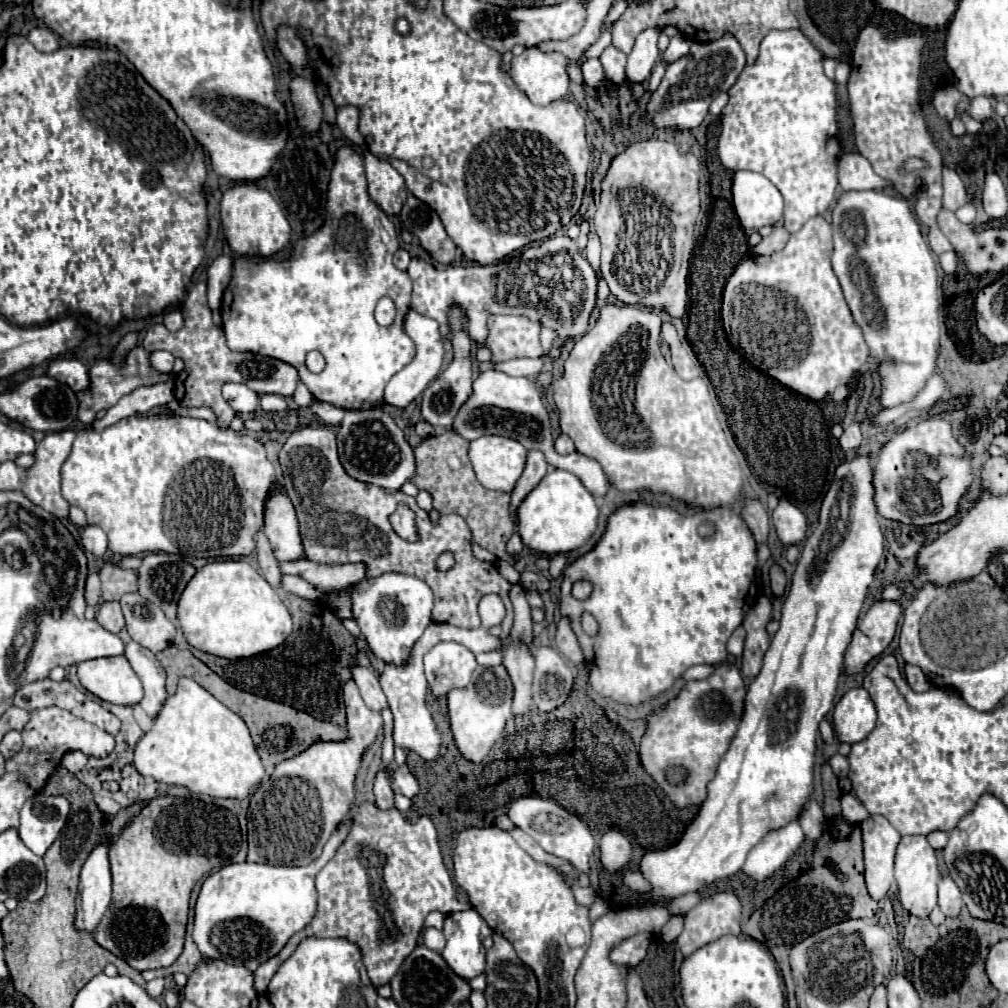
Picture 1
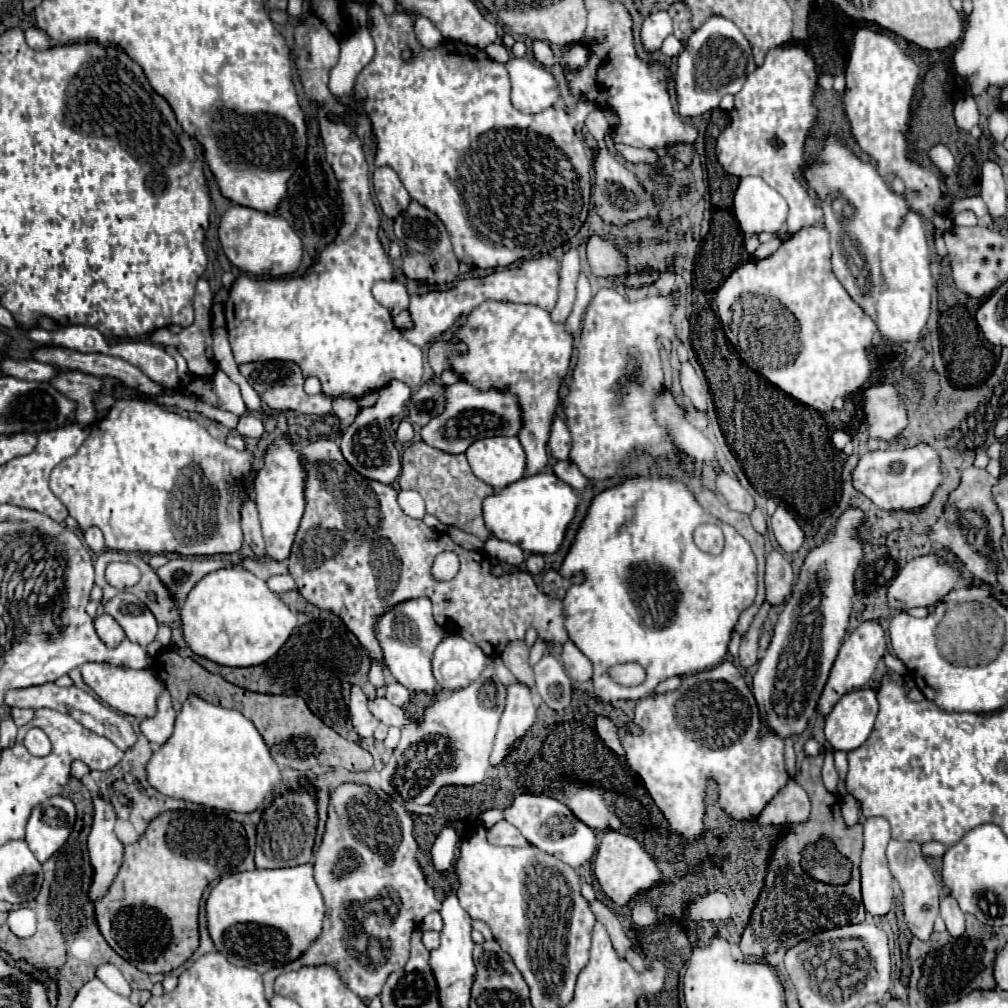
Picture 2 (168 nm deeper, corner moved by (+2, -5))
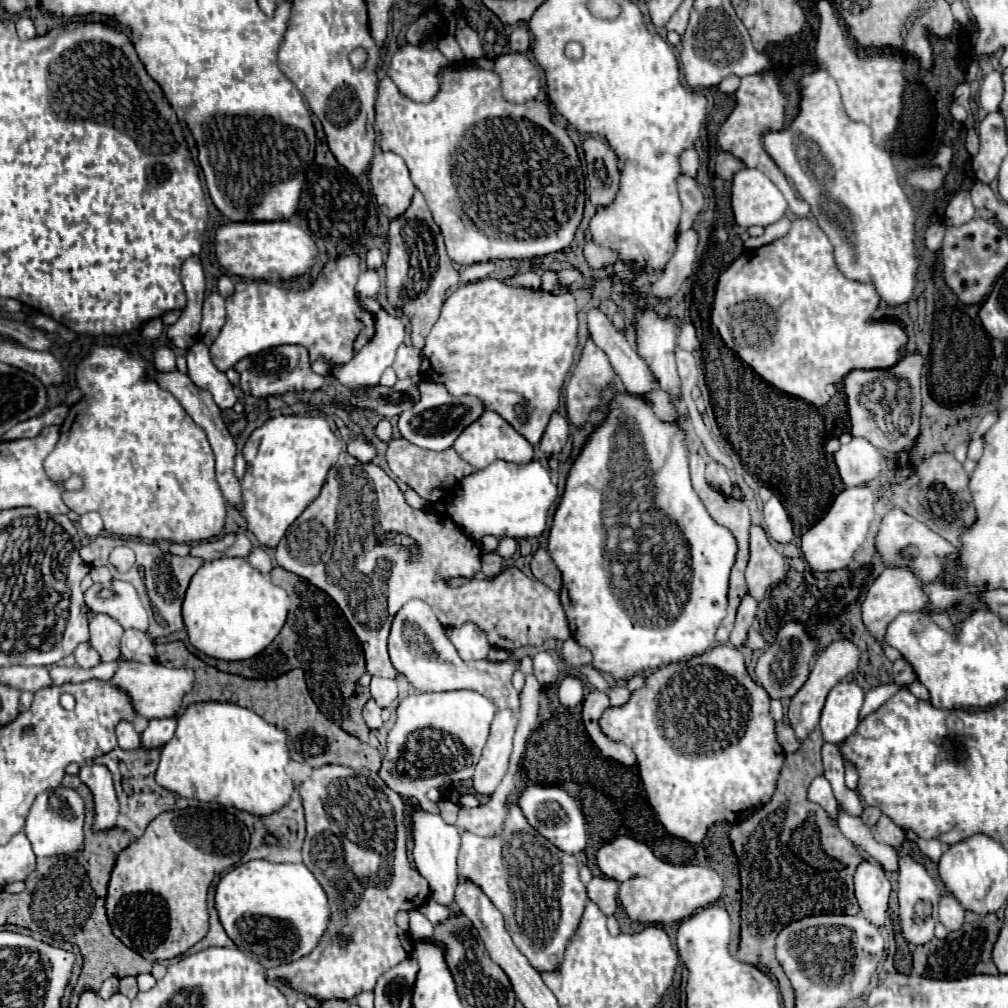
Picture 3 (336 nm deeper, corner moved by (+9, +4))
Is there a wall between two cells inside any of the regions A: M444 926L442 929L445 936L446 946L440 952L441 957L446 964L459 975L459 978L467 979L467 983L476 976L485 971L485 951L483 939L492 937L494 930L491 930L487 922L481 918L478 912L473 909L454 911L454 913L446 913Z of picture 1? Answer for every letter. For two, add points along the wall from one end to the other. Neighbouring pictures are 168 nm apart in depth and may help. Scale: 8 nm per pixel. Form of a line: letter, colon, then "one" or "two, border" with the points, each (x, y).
A: one

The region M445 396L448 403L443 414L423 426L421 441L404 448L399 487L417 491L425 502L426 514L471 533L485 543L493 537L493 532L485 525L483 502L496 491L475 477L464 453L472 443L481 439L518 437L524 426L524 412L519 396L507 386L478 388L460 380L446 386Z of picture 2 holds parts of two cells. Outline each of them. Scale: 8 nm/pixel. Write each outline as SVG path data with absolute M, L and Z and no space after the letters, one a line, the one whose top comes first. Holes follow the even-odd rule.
M460 380L454 385L446 386L445 396L448 403L446 403L443 414L431 419L420 431L422 440L427 445L431 445L431 447L441 449L441 451L446 451L446 453L464 454L475 441L498 436L518 437L521 429L523 429L524 412L521 409L519 396L510 387L499 388L491 386L488 388L478 388L474 387L473 384L467 383L465 380Z
M421 440L404 448L401 456L399 487L417 491L425 502L426 514L433 515L441 523L477 536L483 543L493 537L493 532L485 525L483 502L496 491L475 477L465 454L446 453Z

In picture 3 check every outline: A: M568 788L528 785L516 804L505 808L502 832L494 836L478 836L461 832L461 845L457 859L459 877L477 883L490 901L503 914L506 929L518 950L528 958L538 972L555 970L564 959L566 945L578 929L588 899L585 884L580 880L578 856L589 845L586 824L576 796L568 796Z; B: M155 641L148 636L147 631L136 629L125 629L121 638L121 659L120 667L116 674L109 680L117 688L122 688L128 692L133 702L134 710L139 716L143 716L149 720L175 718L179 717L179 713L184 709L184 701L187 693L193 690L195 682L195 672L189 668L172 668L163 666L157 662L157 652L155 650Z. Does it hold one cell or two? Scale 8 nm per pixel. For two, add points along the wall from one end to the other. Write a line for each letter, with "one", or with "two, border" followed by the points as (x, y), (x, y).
A: two, border (518, 803), (527, 821), (541, 835), (559, 849), (577, 856)
B: two, border (123, 661), (140, 662), (156, 661)

